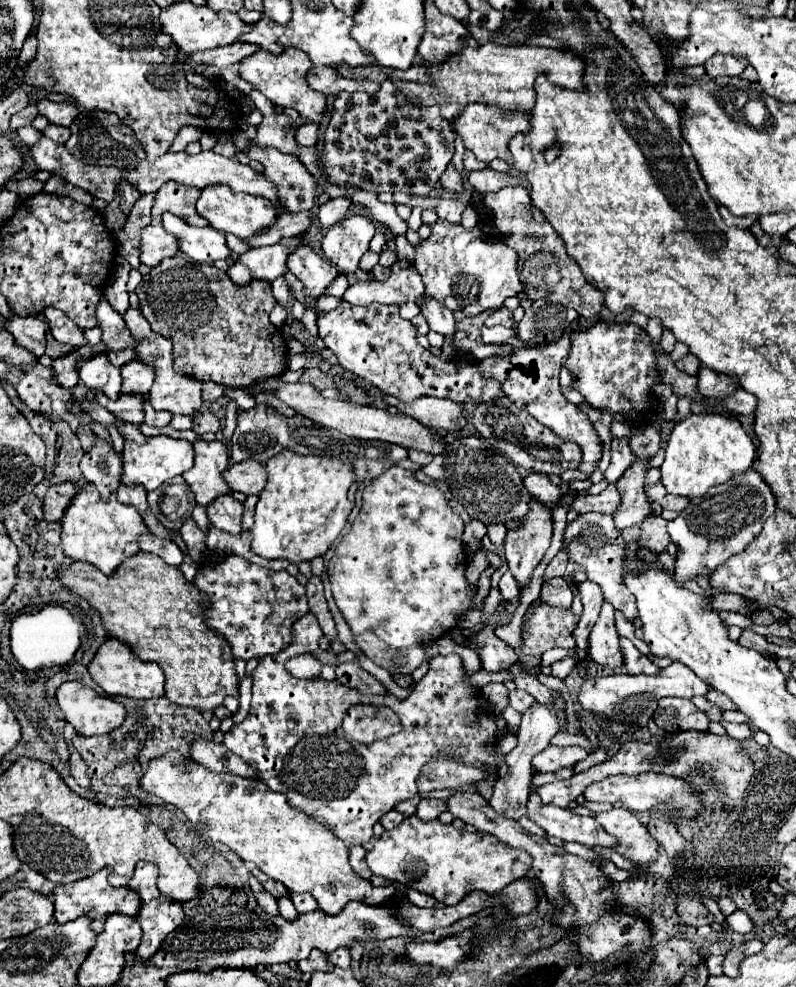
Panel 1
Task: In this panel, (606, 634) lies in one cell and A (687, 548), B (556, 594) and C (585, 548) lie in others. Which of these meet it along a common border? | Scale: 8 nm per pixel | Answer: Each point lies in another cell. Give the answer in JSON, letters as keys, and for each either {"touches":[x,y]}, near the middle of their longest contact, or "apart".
{"A":"apart","B":"apart","C":{"touches":[611,605]}}

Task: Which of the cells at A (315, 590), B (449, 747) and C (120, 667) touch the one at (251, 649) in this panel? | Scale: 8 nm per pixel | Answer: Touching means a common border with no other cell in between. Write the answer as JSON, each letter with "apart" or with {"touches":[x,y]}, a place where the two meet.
{"A":{"touches":[306,599]},"B":{"touches":[290,630]},"C":"apart"}

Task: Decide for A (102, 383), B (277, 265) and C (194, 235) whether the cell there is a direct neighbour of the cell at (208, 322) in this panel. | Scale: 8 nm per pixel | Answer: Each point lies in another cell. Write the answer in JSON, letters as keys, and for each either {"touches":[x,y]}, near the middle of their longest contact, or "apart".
{"A":"apart","B":{"touches":[262,280]},"C":{"touches":[193,260]}}

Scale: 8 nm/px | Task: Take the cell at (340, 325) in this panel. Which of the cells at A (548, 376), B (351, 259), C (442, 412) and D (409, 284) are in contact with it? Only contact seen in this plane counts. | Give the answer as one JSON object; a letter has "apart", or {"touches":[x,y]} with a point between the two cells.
{"A":{"touches":[489,377]},"B":"apart","C":{"touches":[421,396]},"D":{"touches":[369,304]}}

